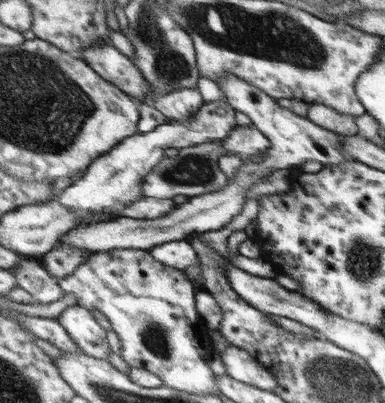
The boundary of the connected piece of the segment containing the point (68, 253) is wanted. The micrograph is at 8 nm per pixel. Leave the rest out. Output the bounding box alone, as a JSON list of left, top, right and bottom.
[40,244,91,282]

